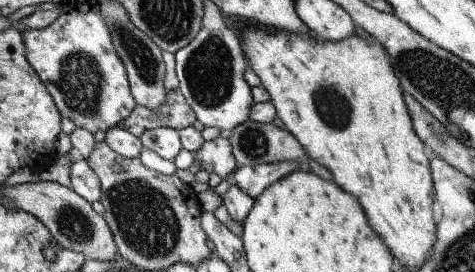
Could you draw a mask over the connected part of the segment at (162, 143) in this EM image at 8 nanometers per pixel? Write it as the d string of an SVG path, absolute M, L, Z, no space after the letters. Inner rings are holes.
M172 128L147 129L139 139L142 148L149 149L167 160L174 161L177 153L182 149L179 133Z

